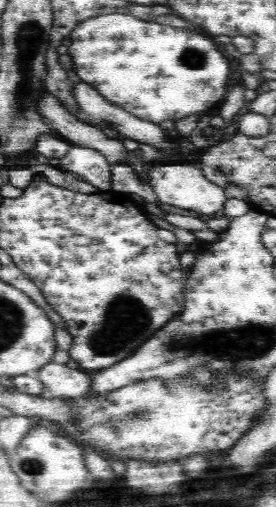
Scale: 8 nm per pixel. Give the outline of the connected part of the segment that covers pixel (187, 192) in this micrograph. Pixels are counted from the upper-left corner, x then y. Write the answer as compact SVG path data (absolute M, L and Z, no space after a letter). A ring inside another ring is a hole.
M165 164L155 166L149 172L149 184L163 204L177 207L179 211L198 211L200 214L219 214L227 198L223 187L209 181L202 169L189 164Z

